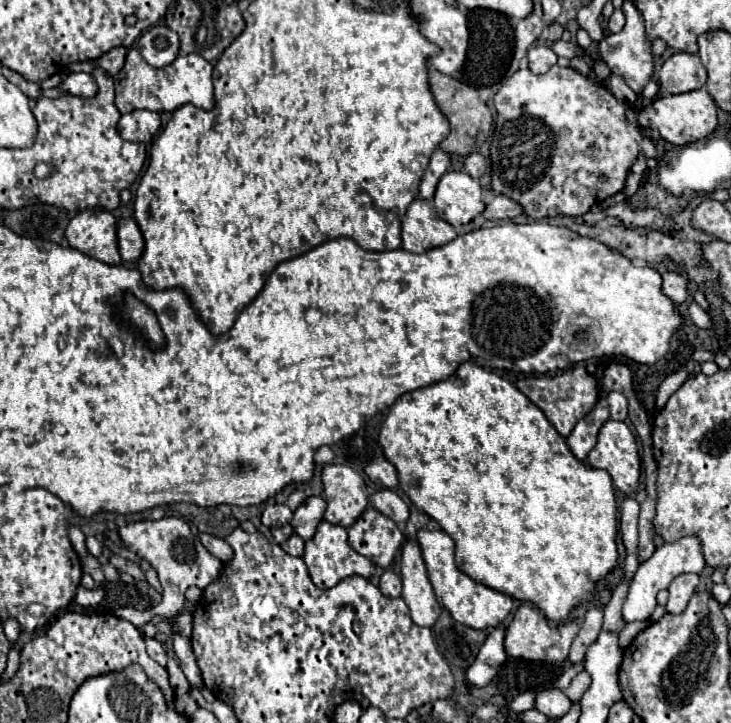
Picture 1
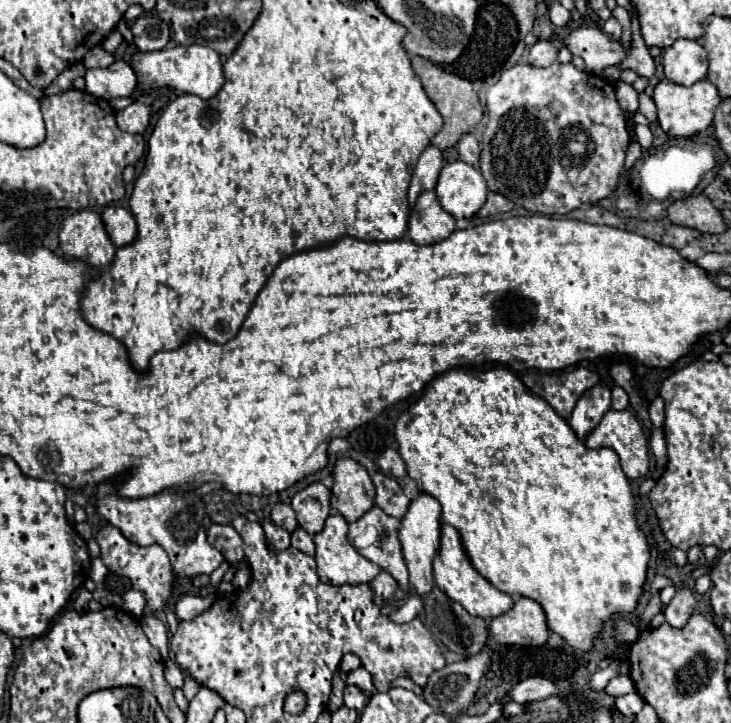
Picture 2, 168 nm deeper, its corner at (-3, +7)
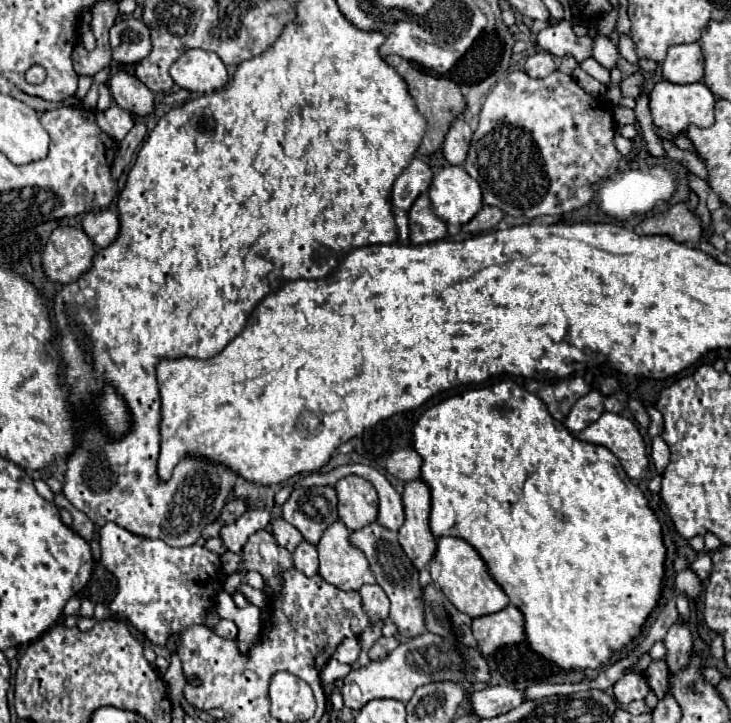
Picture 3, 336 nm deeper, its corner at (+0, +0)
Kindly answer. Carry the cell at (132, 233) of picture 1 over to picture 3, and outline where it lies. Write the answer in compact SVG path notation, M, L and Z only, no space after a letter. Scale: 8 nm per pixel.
M111 209L91 211L83 217L83 231L91 237L97 247L109 247L119 235L121 223Z

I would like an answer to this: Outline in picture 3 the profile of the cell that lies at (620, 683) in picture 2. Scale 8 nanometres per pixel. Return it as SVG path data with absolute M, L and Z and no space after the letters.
M627 673L613 685L613 697L619 705L629 705L635 699L645 699L649 693L649 685L641 673Z

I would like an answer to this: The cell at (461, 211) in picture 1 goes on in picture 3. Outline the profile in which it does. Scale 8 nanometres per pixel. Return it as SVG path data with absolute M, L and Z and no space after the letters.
M453 165L435 175L429 197L435 215L453 225L469 223L483 207L479 183L463 167Z

